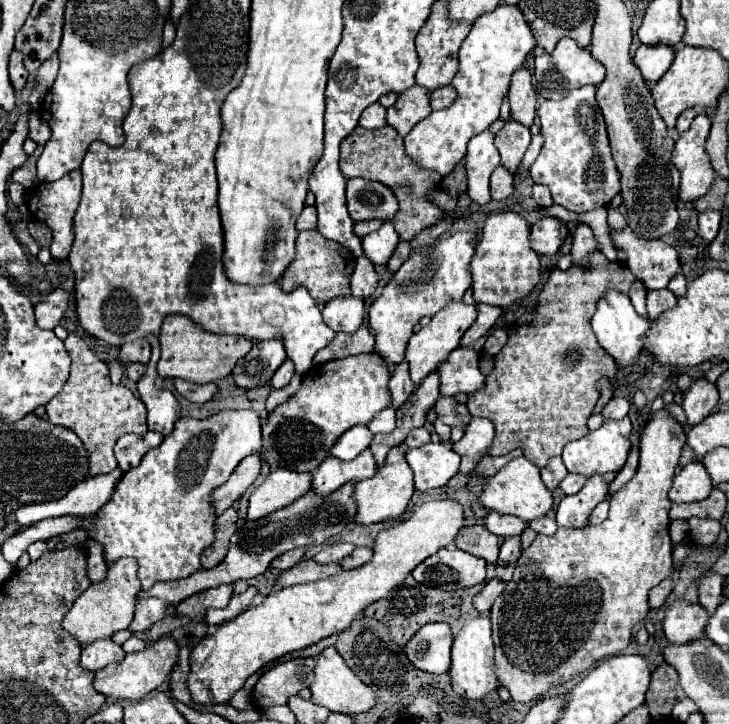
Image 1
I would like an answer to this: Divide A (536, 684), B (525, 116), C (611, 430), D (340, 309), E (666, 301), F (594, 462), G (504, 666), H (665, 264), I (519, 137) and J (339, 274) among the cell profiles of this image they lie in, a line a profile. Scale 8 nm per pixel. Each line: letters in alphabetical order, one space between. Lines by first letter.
A G
B
C F
D
E
H
I
J

